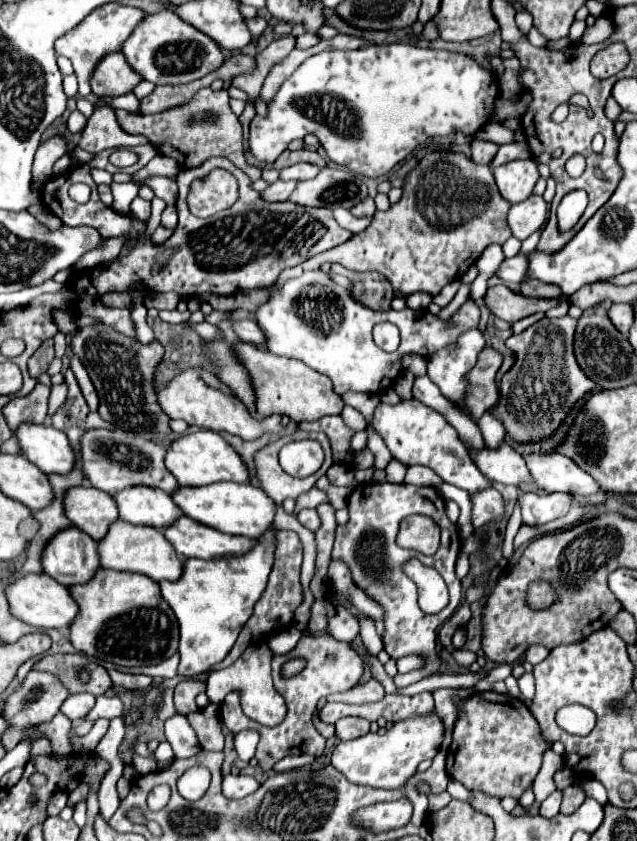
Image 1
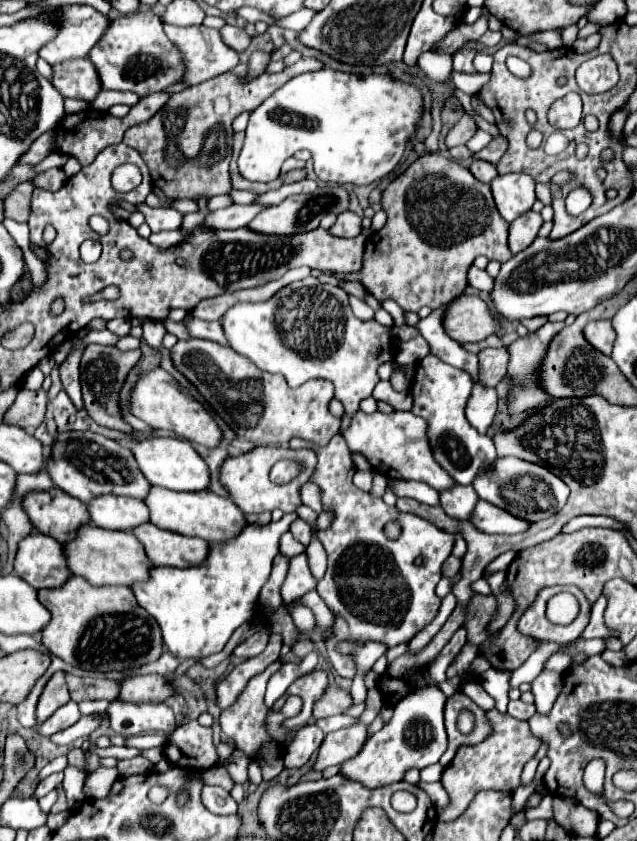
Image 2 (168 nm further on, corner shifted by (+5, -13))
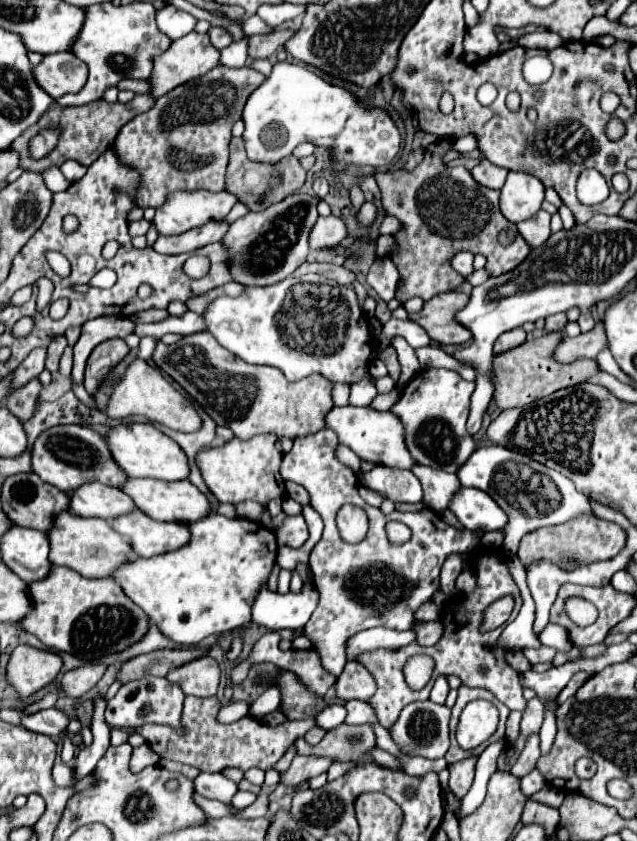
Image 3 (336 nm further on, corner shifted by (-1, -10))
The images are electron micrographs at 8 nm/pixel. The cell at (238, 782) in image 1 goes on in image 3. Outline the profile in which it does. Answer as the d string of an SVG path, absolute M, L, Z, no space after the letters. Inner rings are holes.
M200 773L194 785L196 785L198 795L206 799L216 799L222 803L230 803L238 791L236 783L226 779L222 773Z

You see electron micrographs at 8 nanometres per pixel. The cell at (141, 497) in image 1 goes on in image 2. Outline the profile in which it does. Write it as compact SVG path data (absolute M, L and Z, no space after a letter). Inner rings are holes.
M96 496L92 502L86 502L90 522L110 530L130 530L148 522L148 508L142 500L130 496Z

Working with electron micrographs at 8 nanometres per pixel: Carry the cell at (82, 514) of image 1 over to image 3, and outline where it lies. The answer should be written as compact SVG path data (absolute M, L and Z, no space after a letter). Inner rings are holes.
M18 473L18 475L12 475L4 481L2 505L4 505L4 511L12 519L14 525L48 533L54 527L56 515L70 509L70 495L58 491L56 487L52 487L48 483L42 483L42 479L36 473Z

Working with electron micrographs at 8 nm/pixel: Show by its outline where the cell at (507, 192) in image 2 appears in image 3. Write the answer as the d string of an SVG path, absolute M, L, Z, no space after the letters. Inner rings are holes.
M508 173L508 179L500 193L500 211L512 221L520 223L532 217L544 201L544 185L530 173Z

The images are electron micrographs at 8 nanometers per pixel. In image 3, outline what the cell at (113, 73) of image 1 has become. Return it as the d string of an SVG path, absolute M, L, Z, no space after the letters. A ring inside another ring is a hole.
M74 53L46 55L44 61L34 69L38 85L48 91L54 99L66 93L78 93L88 79L88 67Z

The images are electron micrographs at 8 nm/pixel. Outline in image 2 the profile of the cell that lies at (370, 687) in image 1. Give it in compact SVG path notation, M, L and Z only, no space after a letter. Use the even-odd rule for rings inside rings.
M332 684L322 696L320 700L316 700L316 706L312 708L312 716L314 718L326 718L326 716L334 716L334 714L342 714L346 708L352 706L352 698L346 690L338 688L336 684Z

